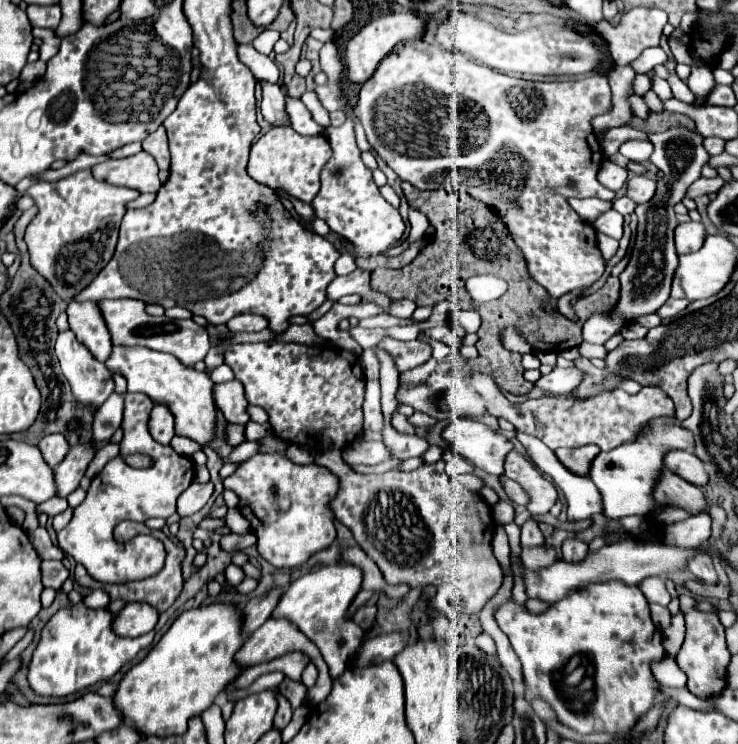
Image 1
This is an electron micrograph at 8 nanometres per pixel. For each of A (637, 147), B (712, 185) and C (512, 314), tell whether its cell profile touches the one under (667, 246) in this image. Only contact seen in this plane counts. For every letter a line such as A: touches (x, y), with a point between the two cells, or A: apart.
A: touches (653, 146)
B: touches (690, 185)
C: touches (612, 307)

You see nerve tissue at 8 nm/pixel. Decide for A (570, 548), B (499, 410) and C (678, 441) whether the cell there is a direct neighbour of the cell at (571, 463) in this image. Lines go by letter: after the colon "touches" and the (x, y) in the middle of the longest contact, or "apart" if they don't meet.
A: apart
B: touches (579, 447)
C: touches (591, 463)

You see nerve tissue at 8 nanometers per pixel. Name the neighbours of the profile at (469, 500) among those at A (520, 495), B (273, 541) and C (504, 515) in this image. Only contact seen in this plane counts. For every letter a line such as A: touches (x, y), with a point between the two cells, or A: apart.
A: apart
B: touches (338, 486)
C: touches (492, 515)

